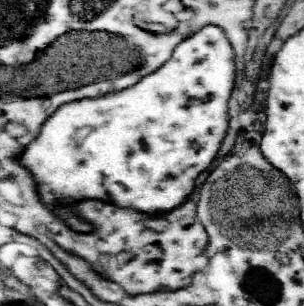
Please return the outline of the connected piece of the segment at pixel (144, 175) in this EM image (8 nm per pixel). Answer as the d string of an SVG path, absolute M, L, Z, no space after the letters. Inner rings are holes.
M206 26L200 32L188 36L184 42L180 42L176 46L172 58L164 66L160 66L156 72L140 78L134 86L118 90L118 92L110 92L110 94L104 94L104 96L98 96L98 98L80 98L80 100L74 100L74 102L62 104L52 116L46 118L46 124L42 124L40 134L20 152L18 162L32 174L32 180L36 182L36 188L38 188L38 194L40 194L40 200L44 202L44 206L48 210L52 210L56 216L60 216L64 220L64 224L74 232L88 234L90 230L94 230L94 226L90 226L90 222L82 220L76 214L76 210L72 208L72 204L76 204L80 200L102 200L102 202L110 202L110 204L114 202L116 206L132 208L132 210L152 214L152 216L170 212L170 210L178 208L182 202L186 202L186 198L194 190L196 178L212 164L212 160L218 154L220 144L222 144L222 140L226 136L226 130L228 130L228 98L232 94L232 88L234 88L234 50L232 50L226 34L218 26Z

